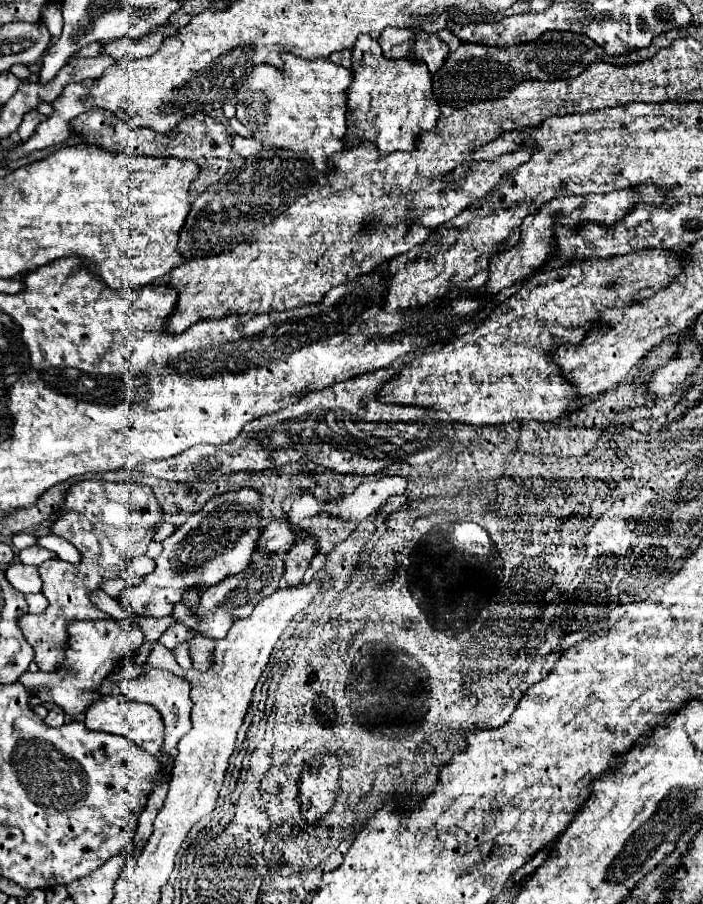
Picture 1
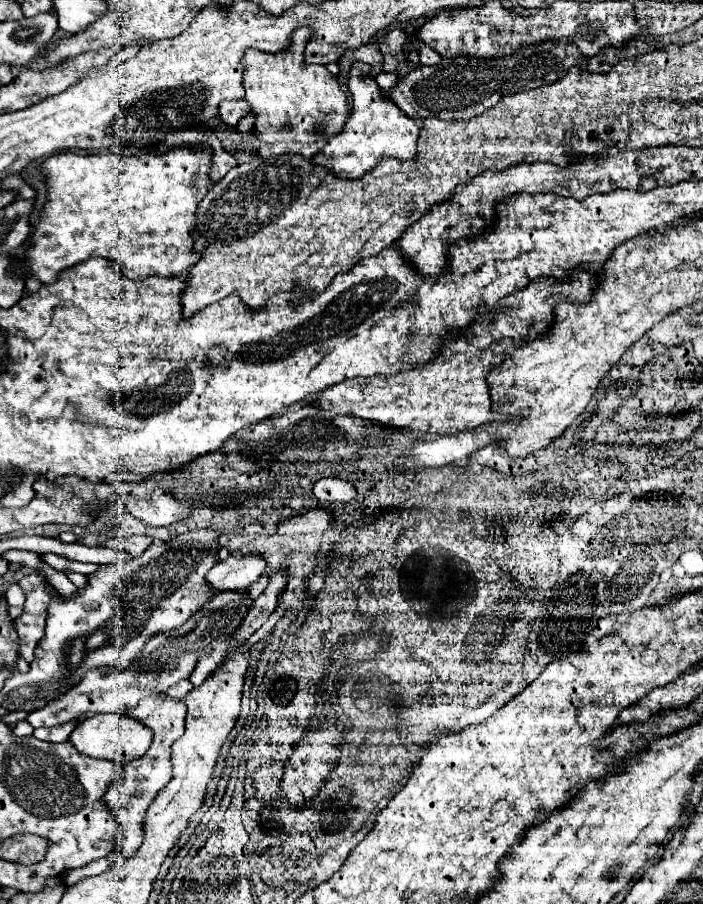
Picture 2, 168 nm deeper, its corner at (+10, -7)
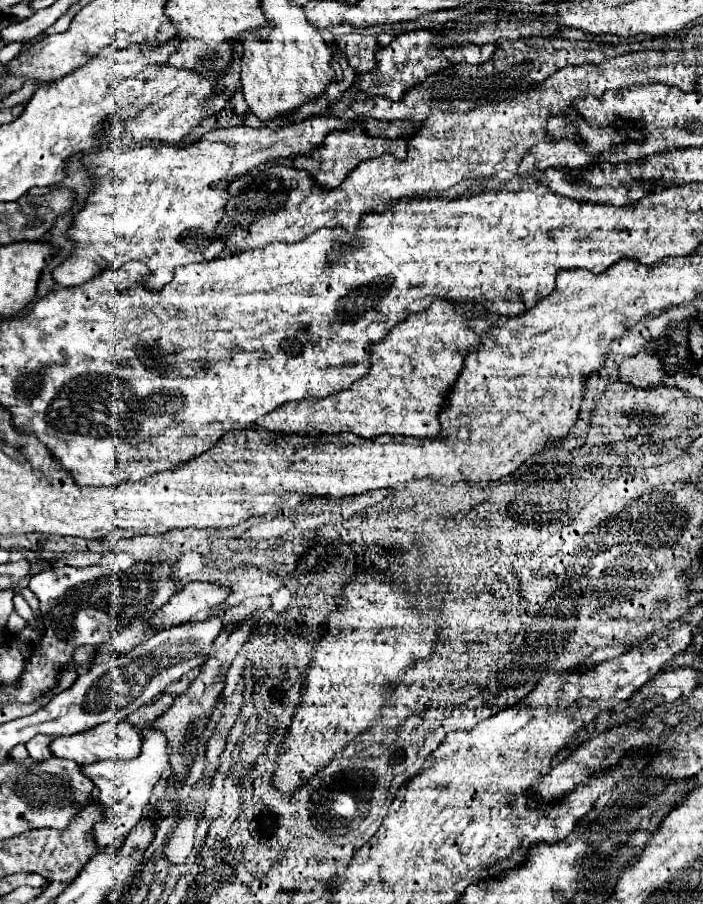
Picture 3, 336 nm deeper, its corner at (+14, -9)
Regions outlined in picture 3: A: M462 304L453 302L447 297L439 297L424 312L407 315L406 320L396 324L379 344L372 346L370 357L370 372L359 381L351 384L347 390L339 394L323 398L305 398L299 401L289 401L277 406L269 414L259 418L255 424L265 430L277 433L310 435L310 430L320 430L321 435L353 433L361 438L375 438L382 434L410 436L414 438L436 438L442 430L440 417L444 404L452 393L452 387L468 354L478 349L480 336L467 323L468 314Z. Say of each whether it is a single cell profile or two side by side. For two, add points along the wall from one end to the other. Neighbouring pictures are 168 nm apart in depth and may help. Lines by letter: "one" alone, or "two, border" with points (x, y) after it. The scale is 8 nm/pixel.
A: one

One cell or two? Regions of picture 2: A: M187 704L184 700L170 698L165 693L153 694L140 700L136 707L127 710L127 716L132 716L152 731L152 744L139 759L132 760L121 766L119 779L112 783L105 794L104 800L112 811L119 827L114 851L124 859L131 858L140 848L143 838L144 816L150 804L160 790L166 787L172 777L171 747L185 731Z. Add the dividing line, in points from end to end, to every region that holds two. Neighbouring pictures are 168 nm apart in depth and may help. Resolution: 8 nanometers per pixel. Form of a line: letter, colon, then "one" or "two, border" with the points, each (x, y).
A: one

